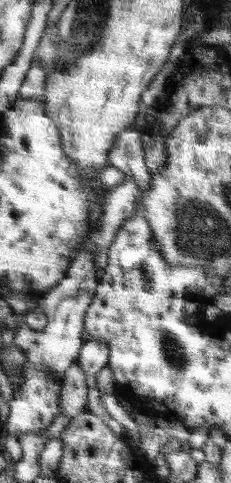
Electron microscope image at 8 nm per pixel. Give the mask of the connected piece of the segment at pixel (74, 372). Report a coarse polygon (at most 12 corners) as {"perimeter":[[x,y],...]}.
{"perimeter":[[79,363],[61,380],[59,416],[85,413],[87,383]]}

